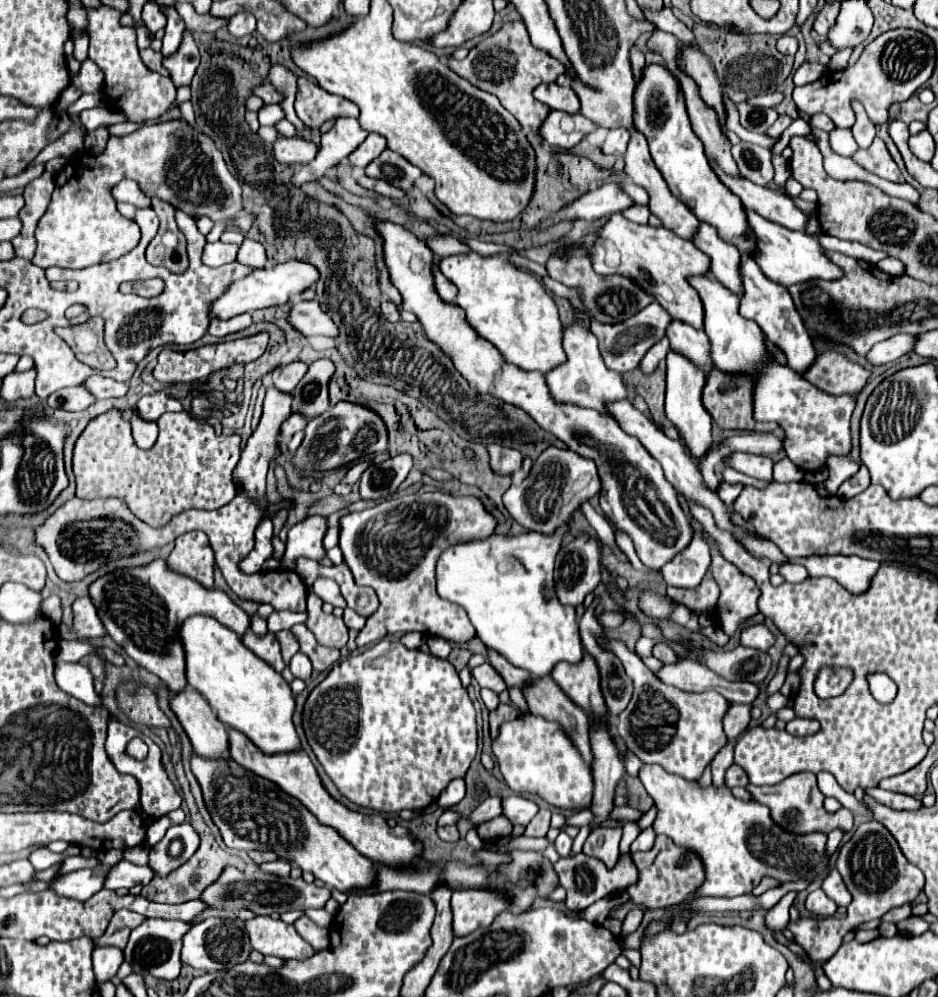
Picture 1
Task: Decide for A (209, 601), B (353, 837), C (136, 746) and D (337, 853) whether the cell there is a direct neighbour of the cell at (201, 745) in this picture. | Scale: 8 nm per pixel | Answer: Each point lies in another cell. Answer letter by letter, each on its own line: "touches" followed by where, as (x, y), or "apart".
A: touches (180, 690)
B: touches (228, 743)
C: apart
D: touches (210, 759)

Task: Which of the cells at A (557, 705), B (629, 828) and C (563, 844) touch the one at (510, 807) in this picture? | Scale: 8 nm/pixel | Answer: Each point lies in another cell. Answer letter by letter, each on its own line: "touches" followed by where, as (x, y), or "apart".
A: apart
B: apart
C: apart

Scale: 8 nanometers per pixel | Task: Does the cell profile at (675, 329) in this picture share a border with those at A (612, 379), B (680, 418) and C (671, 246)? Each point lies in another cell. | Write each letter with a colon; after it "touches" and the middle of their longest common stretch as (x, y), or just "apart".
A: apart
B: touches (690, 360)
C: touches (688, 324)

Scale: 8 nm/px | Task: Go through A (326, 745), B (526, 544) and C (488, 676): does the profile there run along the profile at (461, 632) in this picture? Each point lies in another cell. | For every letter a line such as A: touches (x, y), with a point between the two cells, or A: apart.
A: touches (376, 641)
B: touches (436, 581)
C: apart

